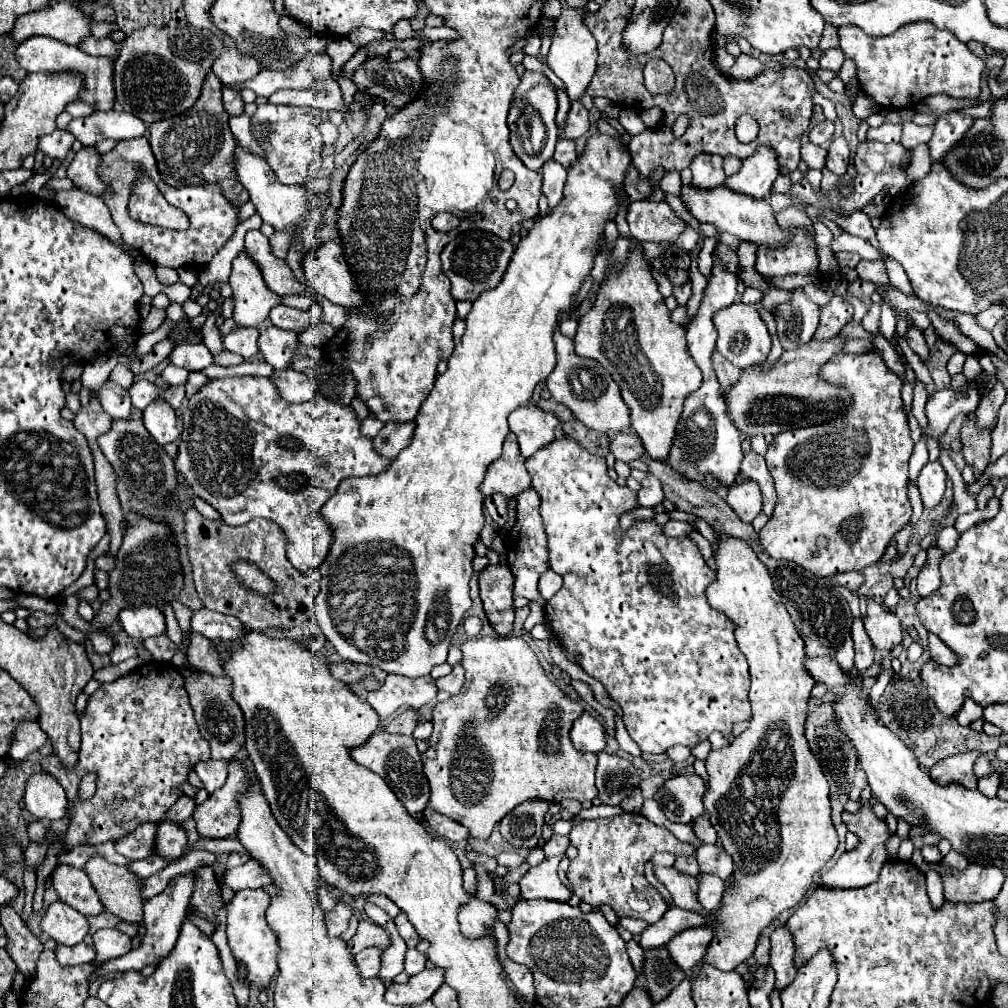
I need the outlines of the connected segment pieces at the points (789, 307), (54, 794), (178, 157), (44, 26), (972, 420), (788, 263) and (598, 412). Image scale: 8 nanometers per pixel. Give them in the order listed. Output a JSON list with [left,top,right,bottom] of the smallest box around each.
[[775,288,819,350],[25,774,67,822],[149,70,249,206],[11,2,89,46],[959,410,991,480],[755,230,819,276],[547,330,631,434]]

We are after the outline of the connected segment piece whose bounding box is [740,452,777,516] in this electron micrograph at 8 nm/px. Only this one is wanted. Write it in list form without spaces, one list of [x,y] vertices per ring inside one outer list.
[[[749,452],[745,454],[741,462],[741,470],[745,476],[757,481],[762,493],[762,511],[771,516],[775,507],[775,486],[773,478],[767,468],[763,456]]]

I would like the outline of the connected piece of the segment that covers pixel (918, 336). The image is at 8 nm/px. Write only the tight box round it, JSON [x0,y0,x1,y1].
[905,326,929,360]

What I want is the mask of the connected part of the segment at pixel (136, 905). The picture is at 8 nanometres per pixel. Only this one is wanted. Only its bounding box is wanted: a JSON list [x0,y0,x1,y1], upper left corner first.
[83,854,143,924]

